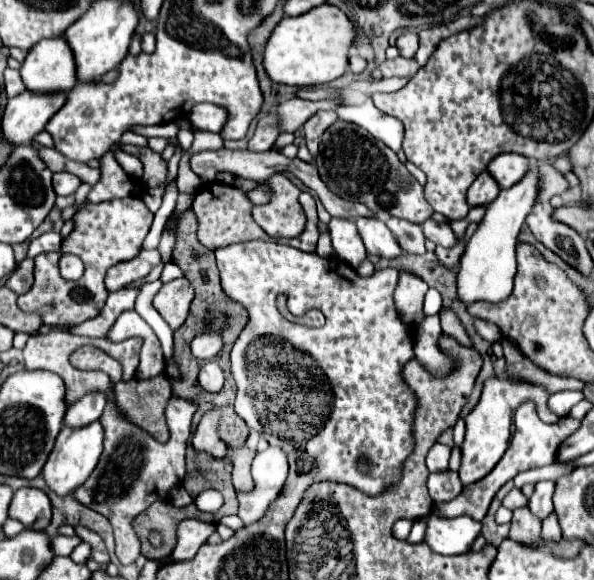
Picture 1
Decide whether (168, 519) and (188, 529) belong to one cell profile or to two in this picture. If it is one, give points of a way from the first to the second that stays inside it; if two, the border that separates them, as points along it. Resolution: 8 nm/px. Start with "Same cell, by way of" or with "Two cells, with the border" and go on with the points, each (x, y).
Two cells, with the border (169, 560), (169, 556), (172, 554), (174, 548), (176, 547), (177, 529), (179, 524), (186, 519), (203, 519)

